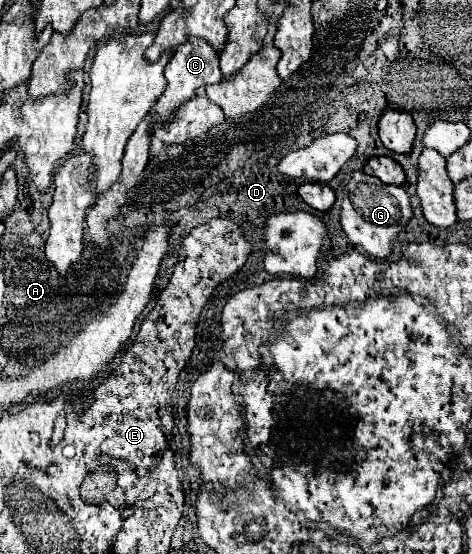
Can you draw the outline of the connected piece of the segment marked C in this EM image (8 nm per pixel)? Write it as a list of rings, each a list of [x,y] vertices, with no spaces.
[[[187,40],[187,44],[179,48],[179,52],[173,52],[173,58],[165,66],[165,78],[167,78],[167,88],[151,108],[153,124],[157,120],[169,120],[177,106],[181,106],[183,102],[191,100],[191,96],[195,96],[195,90],[199,86],[219,84],[219,80],[223,80],[223,74],[219,68],[219,54],[209,44],[203,44],[203,40]]]

